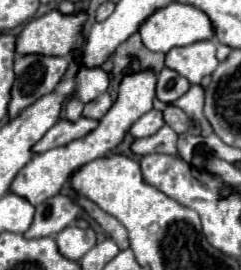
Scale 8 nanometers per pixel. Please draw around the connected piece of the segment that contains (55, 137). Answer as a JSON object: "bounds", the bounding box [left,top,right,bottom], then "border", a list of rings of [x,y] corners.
{"bounds":[31,118,97,154],"border":[[[79,118],[77,122],[59,120],[53,128],[49,128],[45,132],[45,136],[31,148],[31,152],[33,154],[43,154],[43,152],[47,152],[55,146],[65,146],[65,144],[89,134],[95,126],[97,126],[97,122],[89,120],[89,118]]]}

